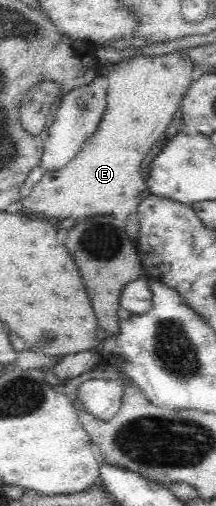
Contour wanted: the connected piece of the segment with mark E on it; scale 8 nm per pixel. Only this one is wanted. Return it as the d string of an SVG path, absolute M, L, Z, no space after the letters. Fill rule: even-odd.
M182 51L155 57L135 56L118 62L109 73L107 107L98 131L62 169L46 172L16 208L31 216L43 213L43 218L56 223L68 217L114 216L125 223L128 237L135 242L139 229L137 207L150 194L140 165L180 109L195 68L198 67Z

